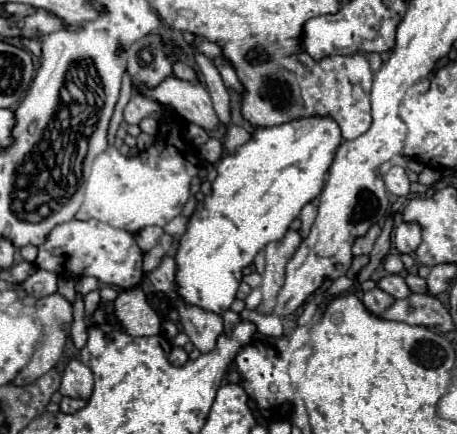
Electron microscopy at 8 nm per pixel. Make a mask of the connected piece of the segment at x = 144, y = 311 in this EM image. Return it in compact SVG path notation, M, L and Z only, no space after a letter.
M141 287L121 291L115 299L115 317L133 337L151 337L159 333L161 317L147 303L147 295Z

